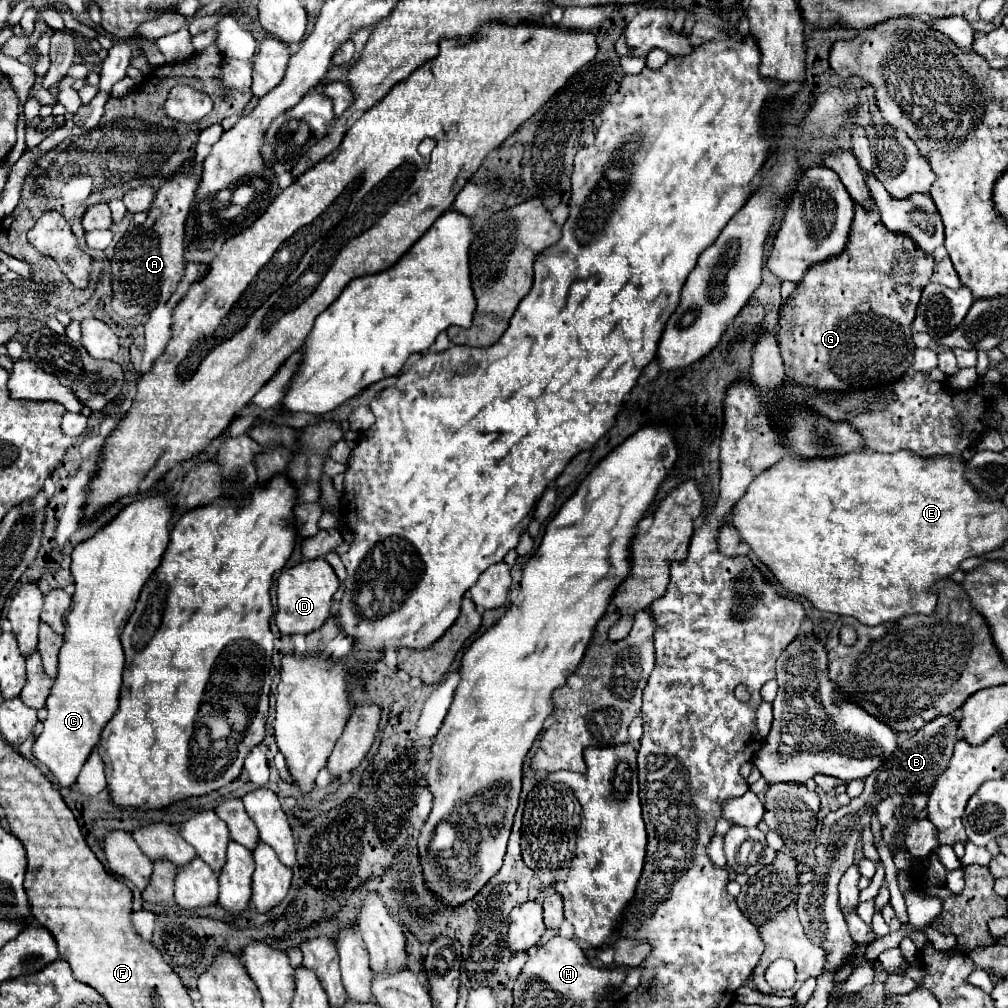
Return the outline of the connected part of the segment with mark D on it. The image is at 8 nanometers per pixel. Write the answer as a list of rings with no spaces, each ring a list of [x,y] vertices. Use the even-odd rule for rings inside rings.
[[[306,560],[296,564],[294,568],[284,570],[278,576],[278,612],[276,612],[276,626],[282,634],[310,634],[318,630],[324,620],[328,618],[328,610],[332,604],[332,596],[338,590],[338,578],[332,566],[322,560]]]

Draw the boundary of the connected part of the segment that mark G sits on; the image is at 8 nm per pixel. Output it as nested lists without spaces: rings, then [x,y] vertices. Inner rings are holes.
[[[856,204],[848,248],[840,252],[840,256],[832,256],[832,260],[808,268],[804,280],[798,282],[788,304],[780,310],[778,338],[788,378],[814,390],[854,390],[868,384],[882,384],[880,378],[900,378],[910,370],[914,358],[910,324],[922,288],[930,282],[934,268],[934,258],[916,250],[916,244],[912,246],[912,242],[912,238],[900,236],[900,232],[888,232],[888,228],[880,224],[876,210],[864,210]],[[904,256],[912,256],[912,266],[900,268]]]

